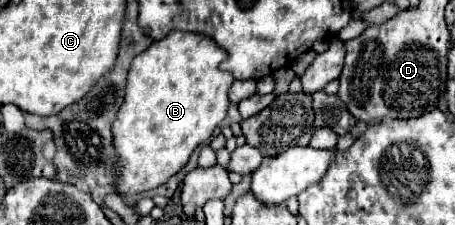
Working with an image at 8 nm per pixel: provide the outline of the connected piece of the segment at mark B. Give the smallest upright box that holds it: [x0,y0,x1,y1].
[112,30,234,196]

